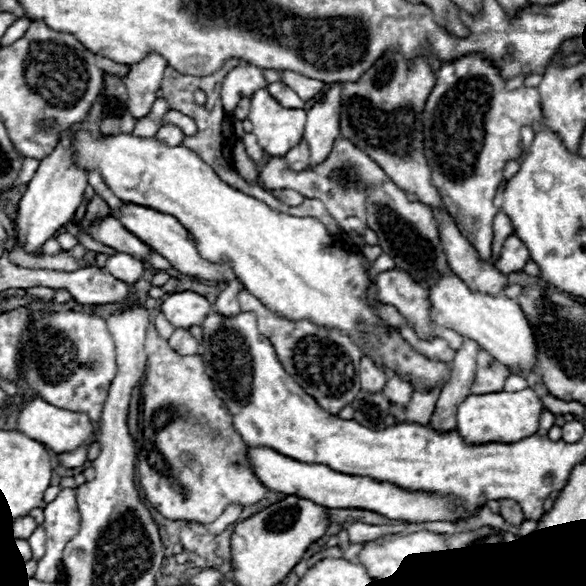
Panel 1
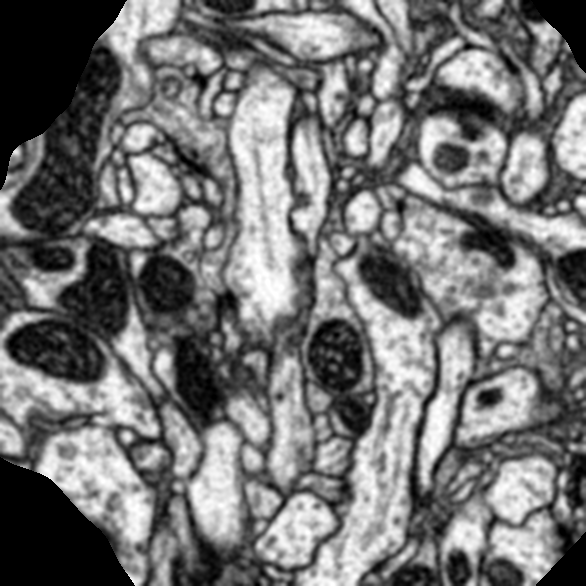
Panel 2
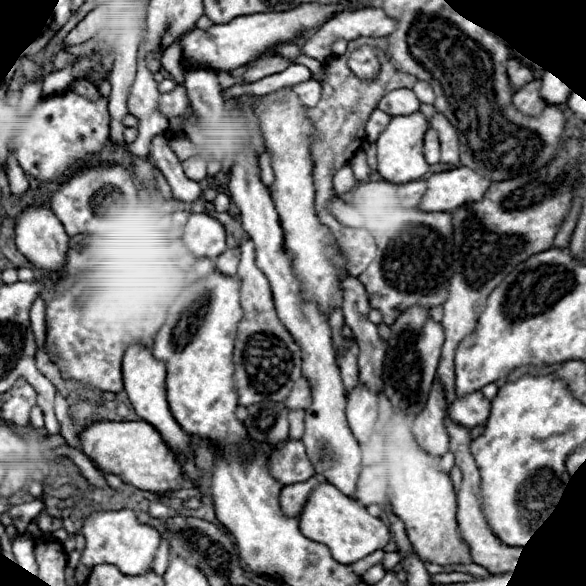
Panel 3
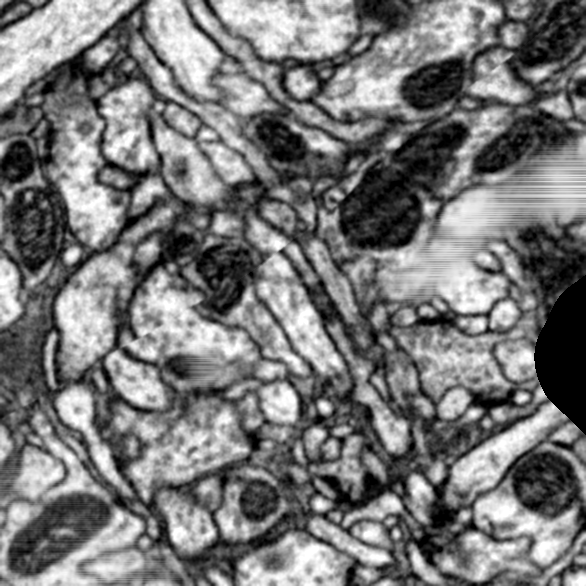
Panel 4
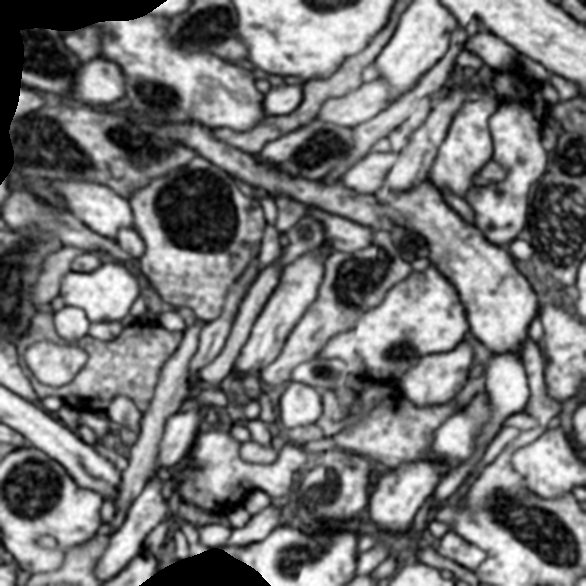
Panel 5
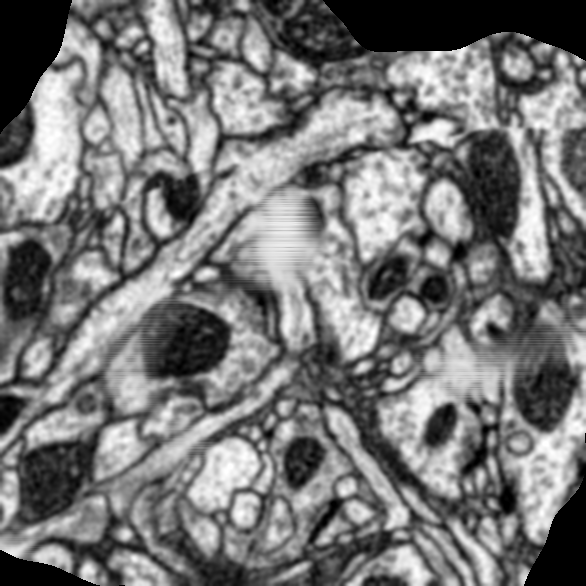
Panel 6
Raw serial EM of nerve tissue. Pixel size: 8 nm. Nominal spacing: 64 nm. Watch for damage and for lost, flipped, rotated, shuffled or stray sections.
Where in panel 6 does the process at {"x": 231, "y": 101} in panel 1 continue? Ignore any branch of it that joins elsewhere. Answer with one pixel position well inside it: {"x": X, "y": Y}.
{"x": 244, "y": 513}

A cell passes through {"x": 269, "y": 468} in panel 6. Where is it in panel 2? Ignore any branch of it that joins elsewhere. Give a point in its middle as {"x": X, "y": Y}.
{"x": 168, "y": 152}

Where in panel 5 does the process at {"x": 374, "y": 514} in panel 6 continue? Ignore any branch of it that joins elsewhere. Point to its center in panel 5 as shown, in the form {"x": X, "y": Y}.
{"x": 100, "y": 425}

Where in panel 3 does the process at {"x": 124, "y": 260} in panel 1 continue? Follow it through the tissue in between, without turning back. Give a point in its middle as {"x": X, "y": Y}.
{"x": 194, "y": 168}

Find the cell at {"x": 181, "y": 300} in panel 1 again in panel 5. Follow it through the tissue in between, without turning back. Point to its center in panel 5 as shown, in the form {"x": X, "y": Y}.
{"x": 301, "y": 406}

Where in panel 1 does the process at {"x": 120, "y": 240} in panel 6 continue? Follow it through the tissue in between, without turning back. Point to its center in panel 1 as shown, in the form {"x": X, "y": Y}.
{"x": 512, "y": 258}

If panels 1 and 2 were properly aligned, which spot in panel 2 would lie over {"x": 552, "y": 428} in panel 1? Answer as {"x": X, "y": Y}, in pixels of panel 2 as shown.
{"x": 275, "y": 584}

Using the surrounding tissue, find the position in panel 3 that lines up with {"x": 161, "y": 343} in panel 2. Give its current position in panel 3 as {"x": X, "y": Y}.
{"x": 432, "y": 310}

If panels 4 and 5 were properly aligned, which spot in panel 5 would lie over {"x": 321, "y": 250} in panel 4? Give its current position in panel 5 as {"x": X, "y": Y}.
{"x": 254, "y": 253}

